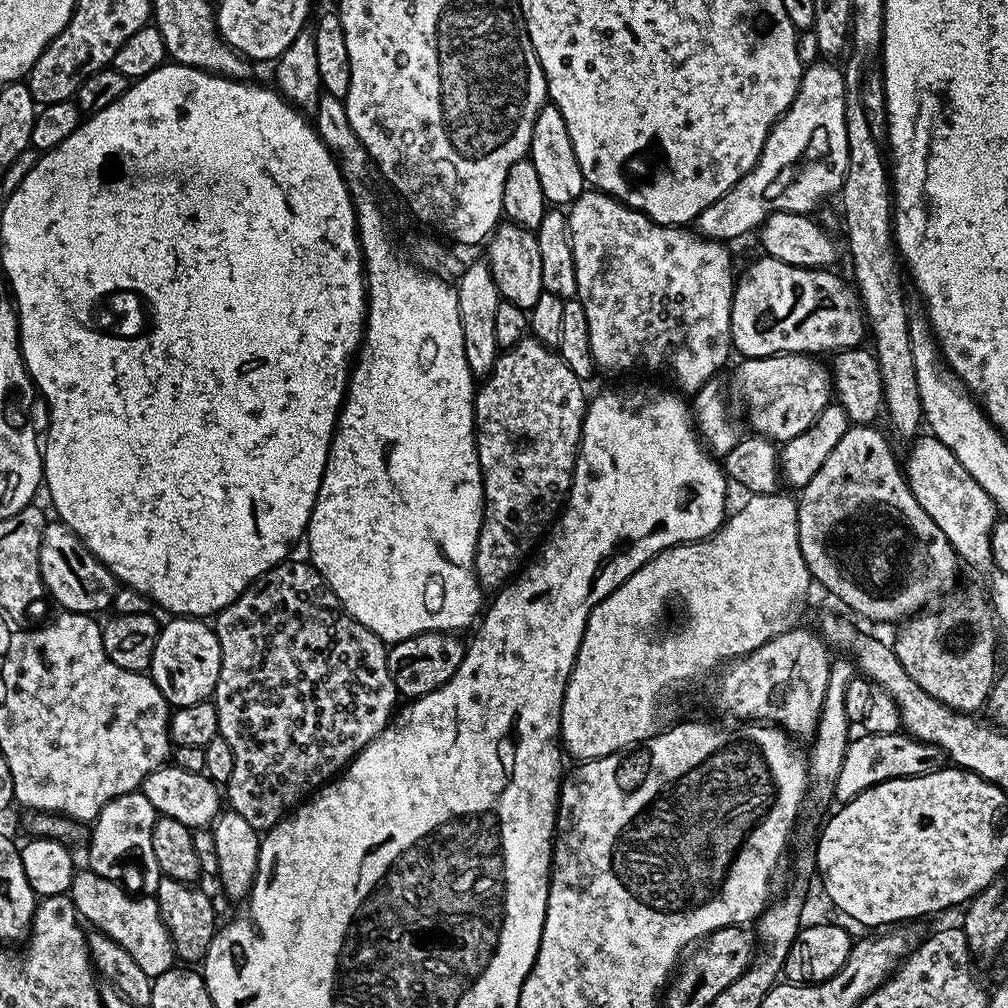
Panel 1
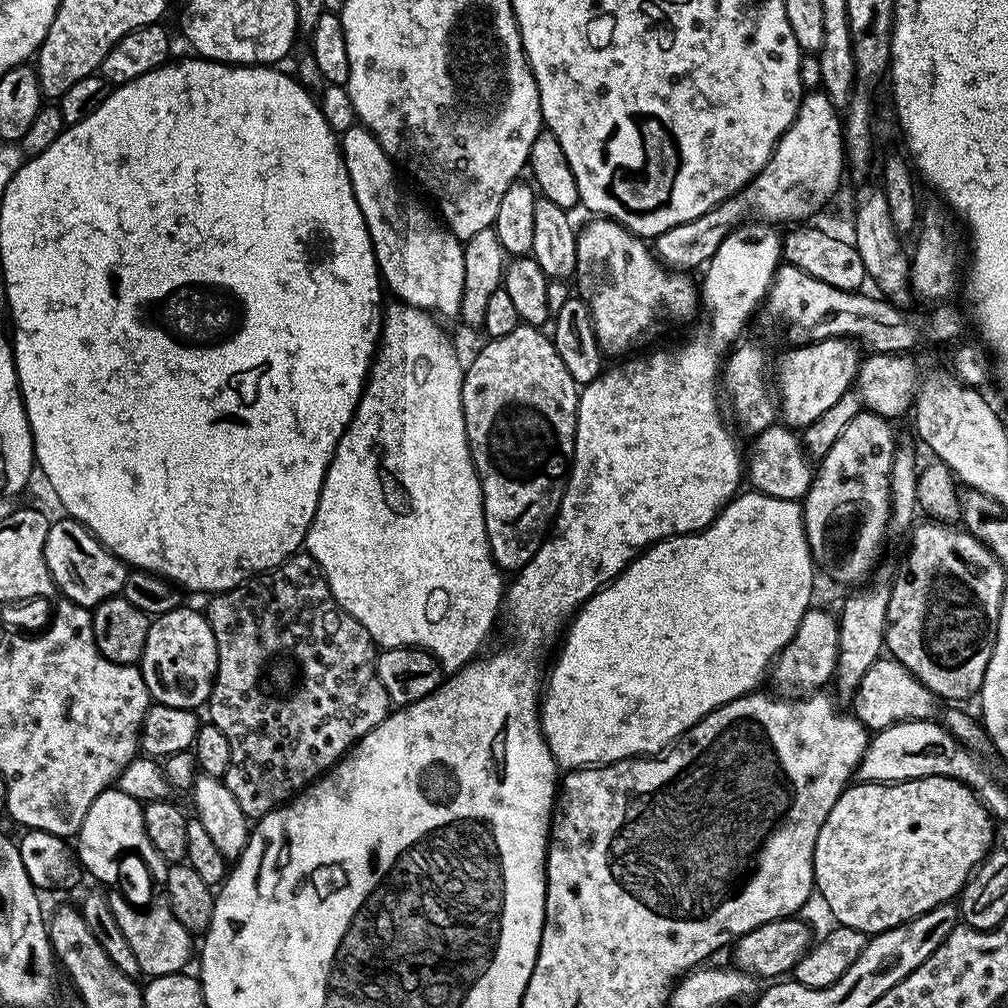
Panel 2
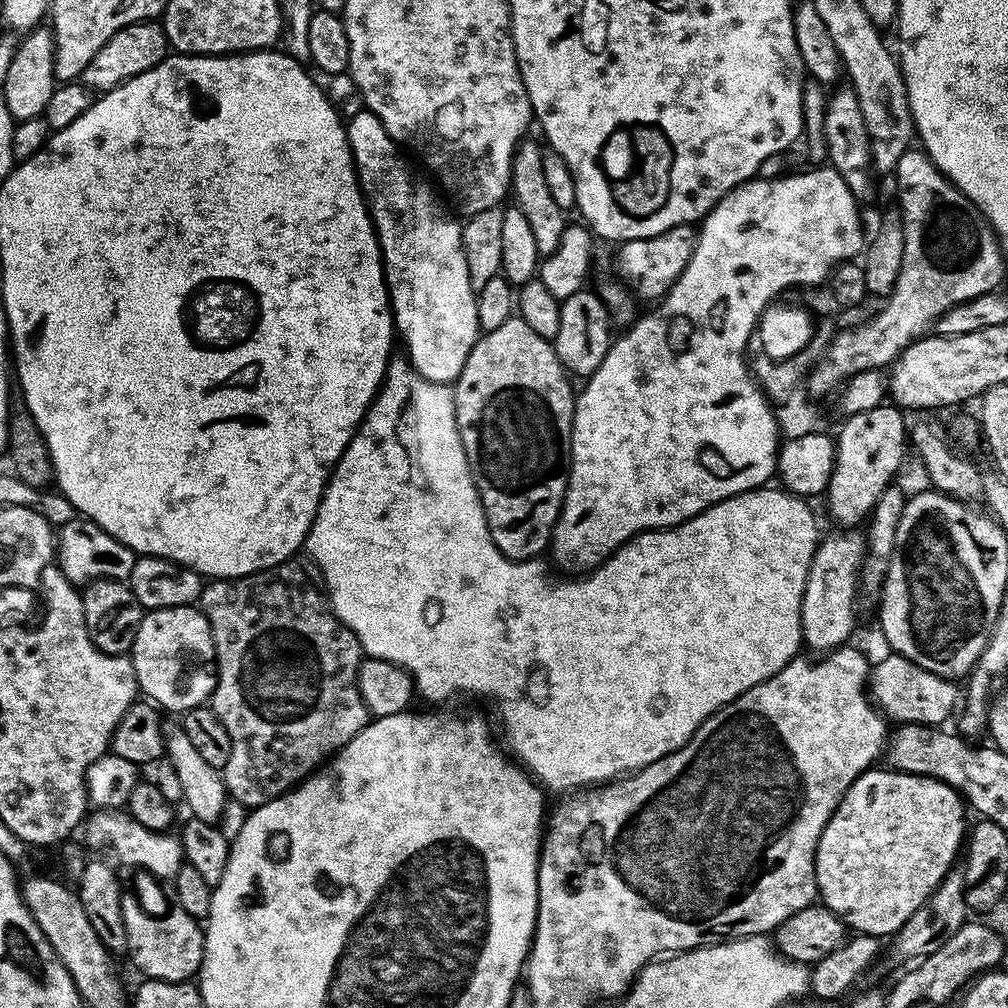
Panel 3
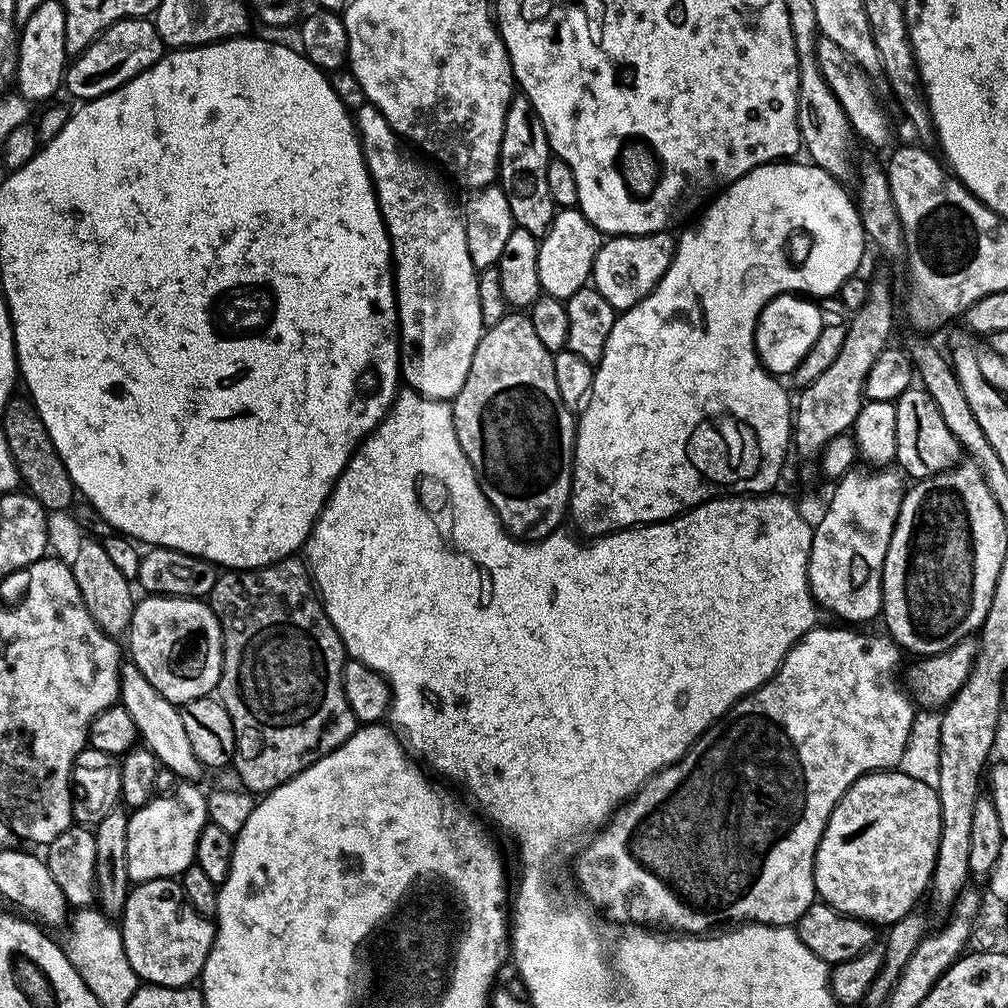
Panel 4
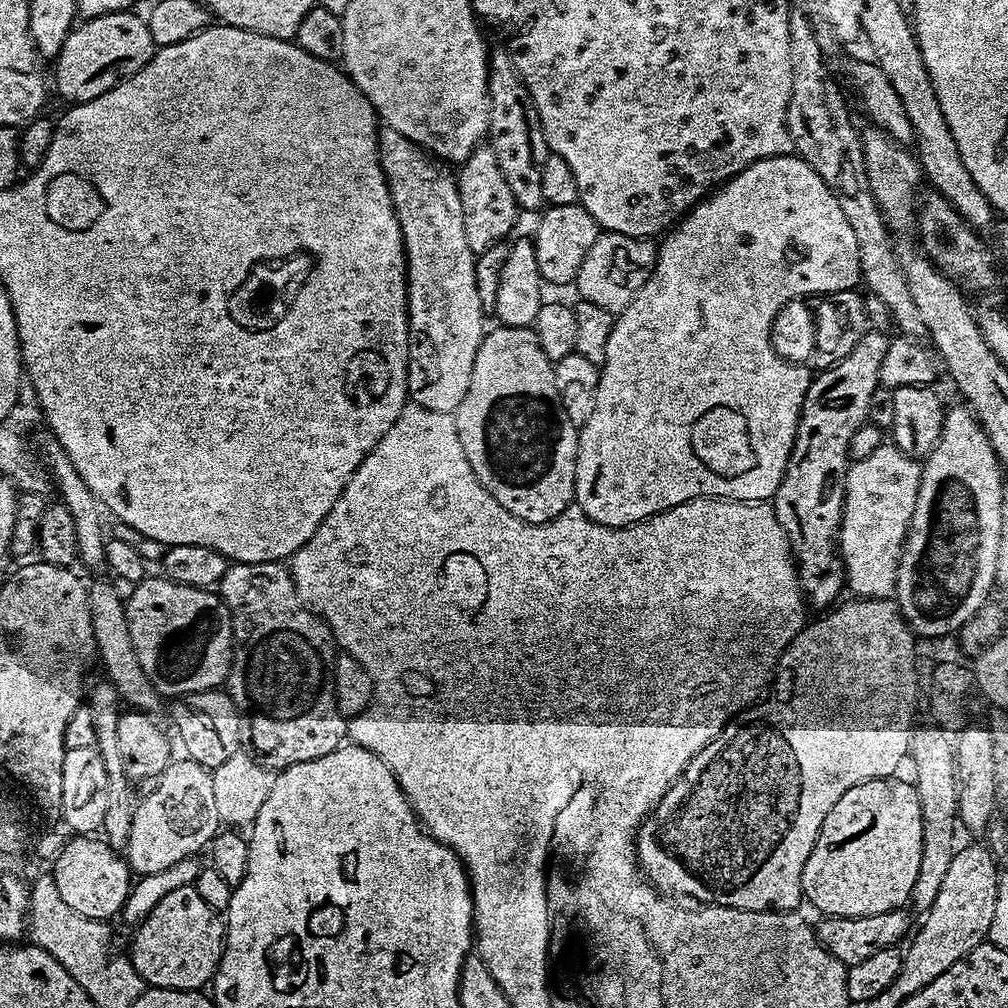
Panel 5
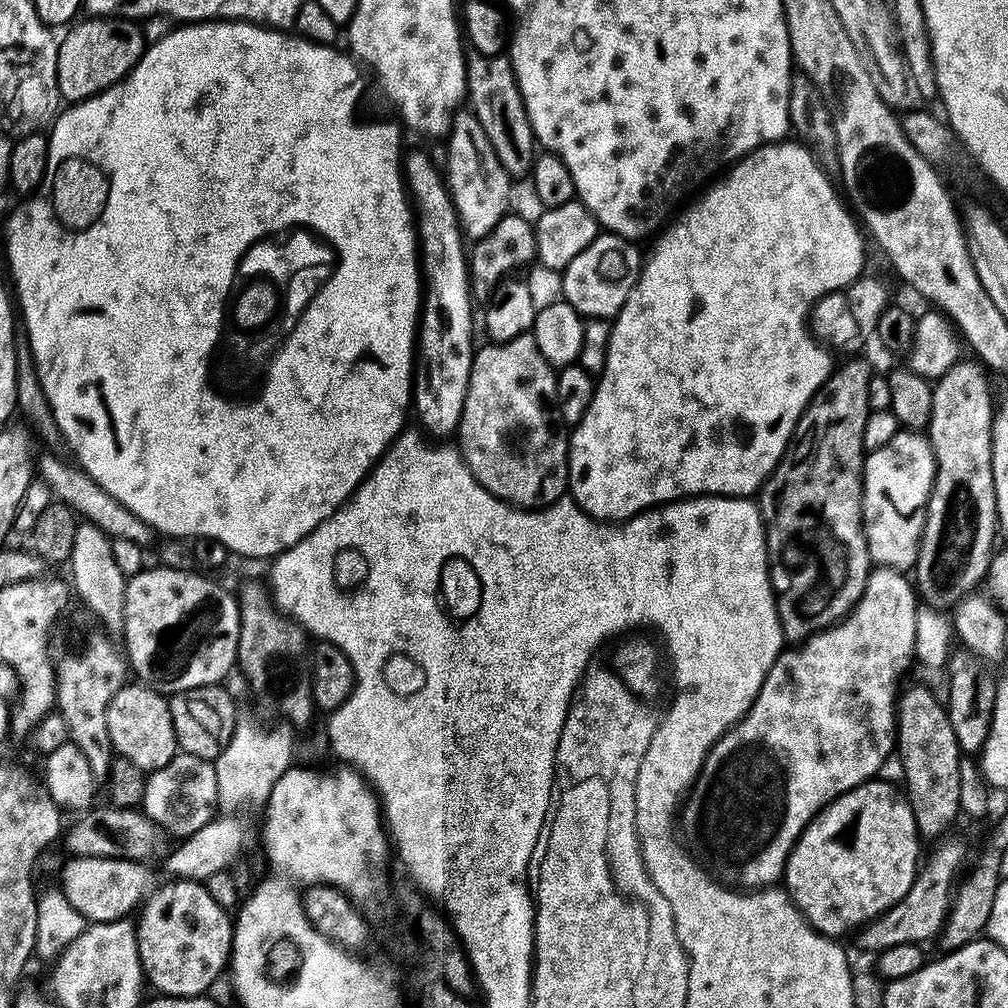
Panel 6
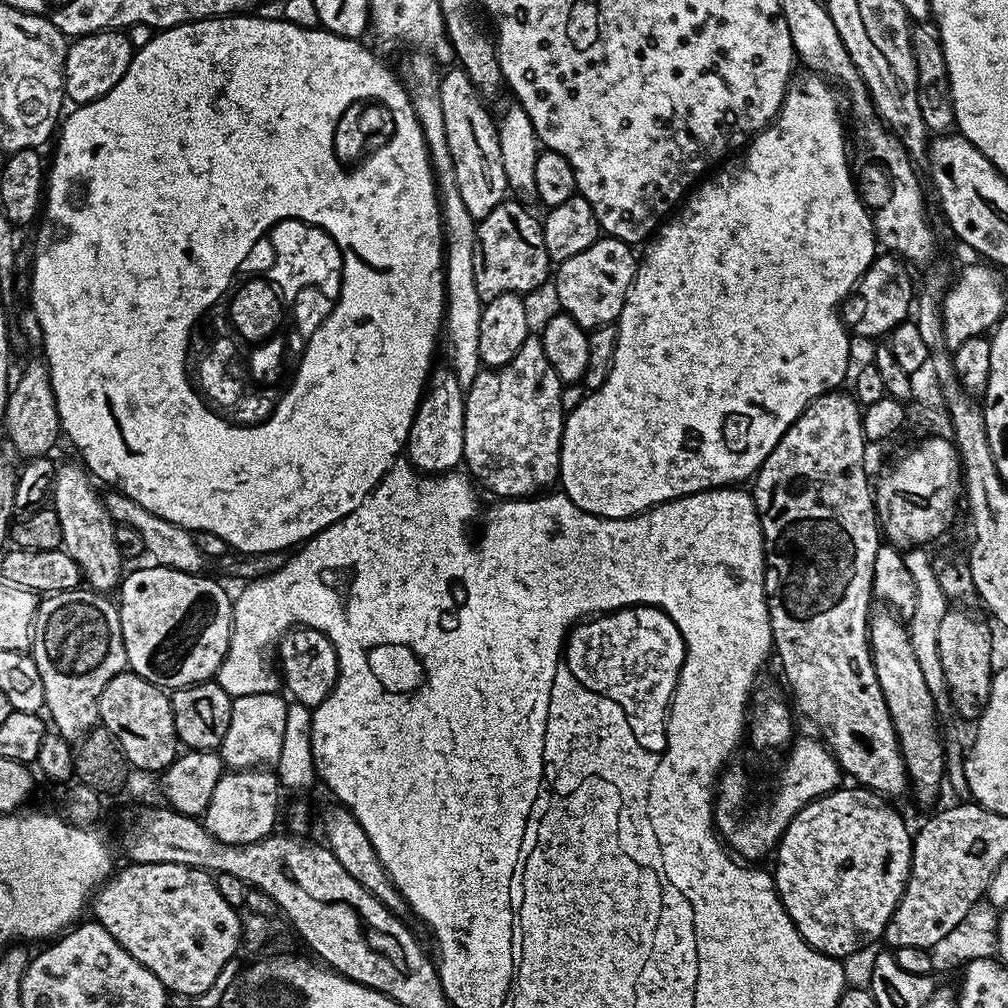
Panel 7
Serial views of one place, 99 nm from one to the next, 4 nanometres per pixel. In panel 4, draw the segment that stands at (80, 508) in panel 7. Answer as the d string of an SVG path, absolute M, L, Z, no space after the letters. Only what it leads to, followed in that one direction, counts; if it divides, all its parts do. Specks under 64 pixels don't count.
M131 662L121 663L120 666L118 702L126 710L126 714L134 718L134 726L143 747L149 748L167 771L169 768L174 775L180 776L176 778L184 782L196 782L201 779L199 776L200 772L202 773L202 765L190 746L190 737L186 735L180 708L162 698L162 694L158 694L158 690L154 690L154 686L146 682L146 674L142 674L142 670L138 670L138 666Z

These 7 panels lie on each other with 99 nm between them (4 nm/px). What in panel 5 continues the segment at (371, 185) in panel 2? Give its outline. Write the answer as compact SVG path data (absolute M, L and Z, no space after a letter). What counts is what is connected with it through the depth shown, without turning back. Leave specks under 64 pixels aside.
M387 126L381 127L376 141L380 151L380 165L388 183L396 217L400 223L400 233L404 236L404 259L408 261L408 394L411 403L418 406L426 406L439 412L443 412L445 409L455 410L466 394L466 386L470 386L472 363L478 354L478 346L486 331L486 325L484 325L486 313L478 302L478 290L476 289L476 256L466 242L466 230L462 226L462 198L456 189L456 176L453 173L448 173L444 168L439 168L439 166L444 166L438 163L437 157L433 153L429 152L427 148L415 144L410 138L406 138L406 134L398 134L398 130Z

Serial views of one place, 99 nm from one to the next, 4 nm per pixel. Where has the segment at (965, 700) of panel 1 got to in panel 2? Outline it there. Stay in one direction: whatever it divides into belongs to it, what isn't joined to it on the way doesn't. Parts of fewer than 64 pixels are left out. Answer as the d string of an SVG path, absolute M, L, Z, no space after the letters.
M928 522L930 524L917 523L911 529L912 541L908 544L908 557L900 564L900 569L896 572L896 580L892 584L890 594L890 606L888 607L888 621L884 631L884 642L890 656L901 663L913 676L921 681L933 694L944 702L964 702L967 696L975 697L982 686L982 678L986 678L986 666L990 662L990 654L994 650L996 641L996 631L998 630L998 610L1000 600L1006 594L1004 588L1004 576L1006 570L998 562L989 548L986 547L978 538L974 538L972 533L963 527L957 526L952 522Z

